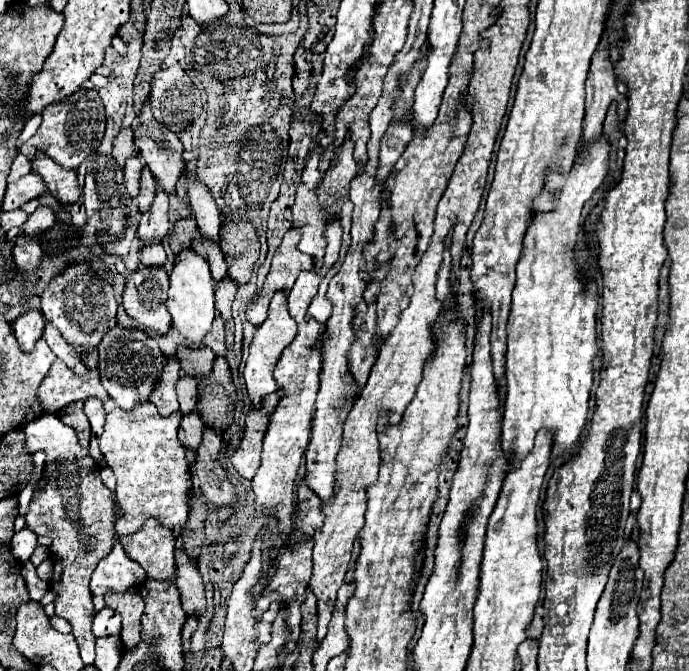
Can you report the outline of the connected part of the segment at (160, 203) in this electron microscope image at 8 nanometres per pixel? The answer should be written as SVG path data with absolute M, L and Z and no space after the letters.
M158 189L156 199L150 207L148 213L140 217L140 227L138 227L138 241L148 243L148 239L164 239L168 235L168 195Z

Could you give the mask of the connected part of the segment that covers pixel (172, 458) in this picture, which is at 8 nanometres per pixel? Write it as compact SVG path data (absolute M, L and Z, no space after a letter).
M150 401L136 403L130 413L120 407L108 413L104 433L100 437L100 451L118 481L116 499L122 513L122 517L116 519L118 537L134 535L148 517L160 517L170 529L186 523L190 469L186 463L186 449L176 437L180 419L180 411L170 417L160 417L156 405Z

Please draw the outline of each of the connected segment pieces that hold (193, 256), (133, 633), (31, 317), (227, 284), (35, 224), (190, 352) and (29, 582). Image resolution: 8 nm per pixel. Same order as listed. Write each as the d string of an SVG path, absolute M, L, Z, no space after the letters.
M192 249L176 255L174 269L170 273L168 289L168 311L172 315L172 327L190 343L200 343L214 321L214 281L208 271L208 263Z
M138 589L126 593L110 593L106 605L122 615L122 641L126 647L134 647L140 641L140 615L144 611L144 601L140 599Z
M32 309L32 311L24 313L24 315L20 315L14 321L12 327L14 327L14 335L16 335L18 343L20 343L20 349L30 351L30 349L34 349L36 341L42 337L42 331L46 327L46 319L44 319L44 315L40 311Z
M224 279L216 285L216 311L224 319L226 325L232 323L230 305L234 301L234 295L236 295L236 283L232 283L230 279Z
M40 207L40 209L36 209L30 217L28 217L28 221L22 225L22 235L40 235L42 231L46 231L48 227L52 227L54 225L54 213L52 213L52 209L48 209L48 207Z
M180 345L176 357L178 357L180 367L182 367L182 371L186 375L192 375L194 379L202 379L212 371L212 363L214 363L216 355L208 347L192 349L192 347Z
M32 563L24 565L24 577L26 577L26 587L28 587L28 593L30 593L30 599L40 601L46 593L46 583L36 575Z

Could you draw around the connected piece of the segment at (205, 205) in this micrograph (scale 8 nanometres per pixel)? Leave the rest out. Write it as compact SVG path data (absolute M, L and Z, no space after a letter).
M190 179L188 195L190 195L190 205L192 205L192 213L194 213L196 225L200 229L200 235L204 239L212 239L212 243L218 243L222 217L220 217L220 211L216 209L212 195L208 193L206 185L200 179Z

